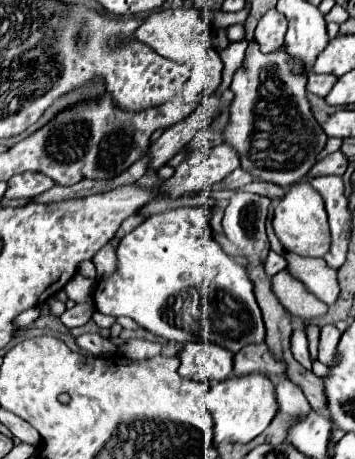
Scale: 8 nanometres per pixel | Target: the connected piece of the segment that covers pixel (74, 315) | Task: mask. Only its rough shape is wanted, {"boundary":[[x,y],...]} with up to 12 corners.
{"boundary":[[93,302],[67,309],[60,319],[67,328],[85,325],[92,318]]}

